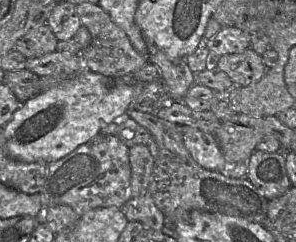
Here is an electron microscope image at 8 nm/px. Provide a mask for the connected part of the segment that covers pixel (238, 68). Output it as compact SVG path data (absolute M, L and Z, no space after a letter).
M250 48L240 53L217 57L216 67L225 72L235 86L242 87L258 82L268 69L261 55Z

